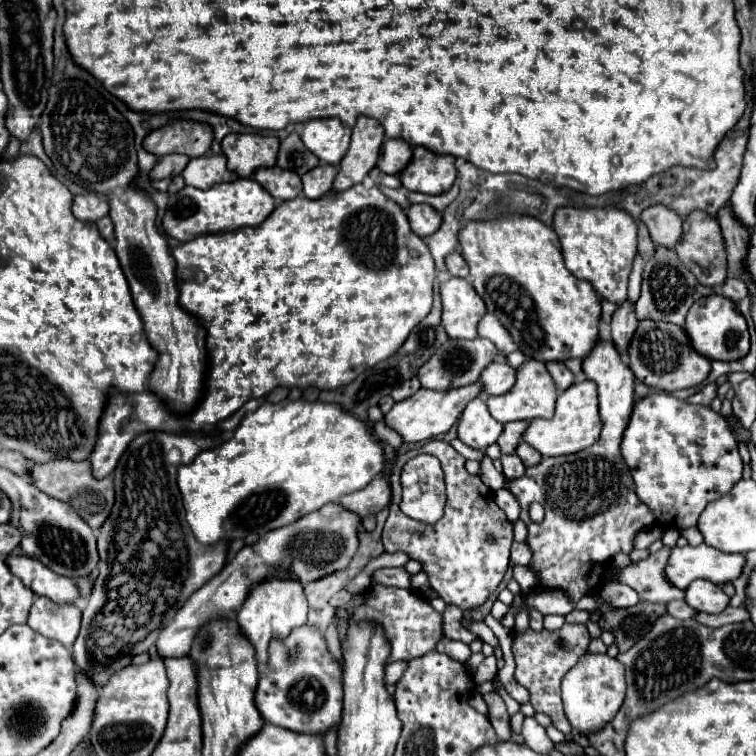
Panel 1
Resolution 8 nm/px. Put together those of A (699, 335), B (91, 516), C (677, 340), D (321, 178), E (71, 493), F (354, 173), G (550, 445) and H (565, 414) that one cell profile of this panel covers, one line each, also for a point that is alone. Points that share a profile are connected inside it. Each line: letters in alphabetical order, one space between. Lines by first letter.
A
B E
C
D
F
G H

